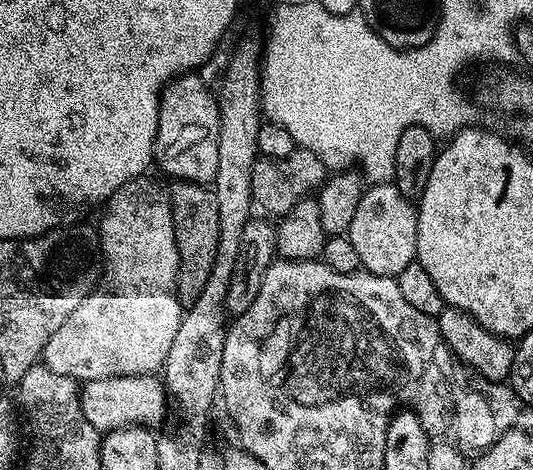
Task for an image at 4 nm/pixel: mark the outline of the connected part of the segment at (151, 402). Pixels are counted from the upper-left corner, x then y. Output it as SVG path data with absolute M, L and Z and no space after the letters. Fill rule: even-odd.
M156 373L91 380L80 387L79 397L83 416L87 416L89 423L102 432L124 426L157 428L165 418L167 391L164 381Z

